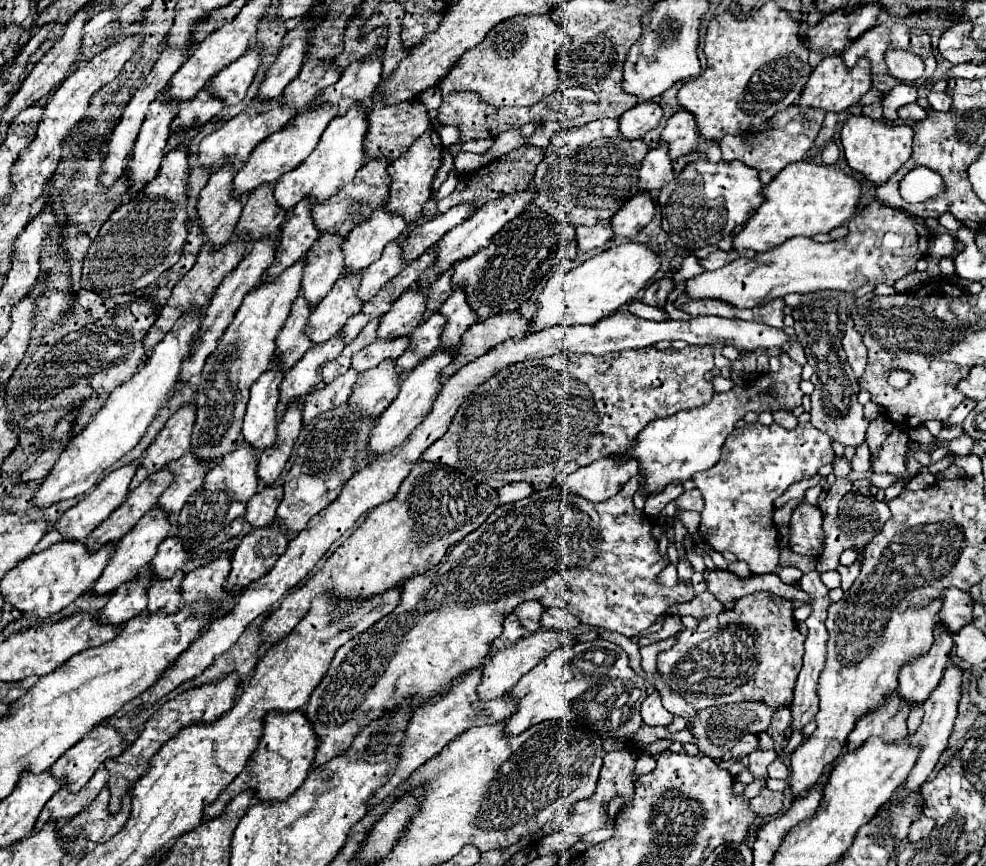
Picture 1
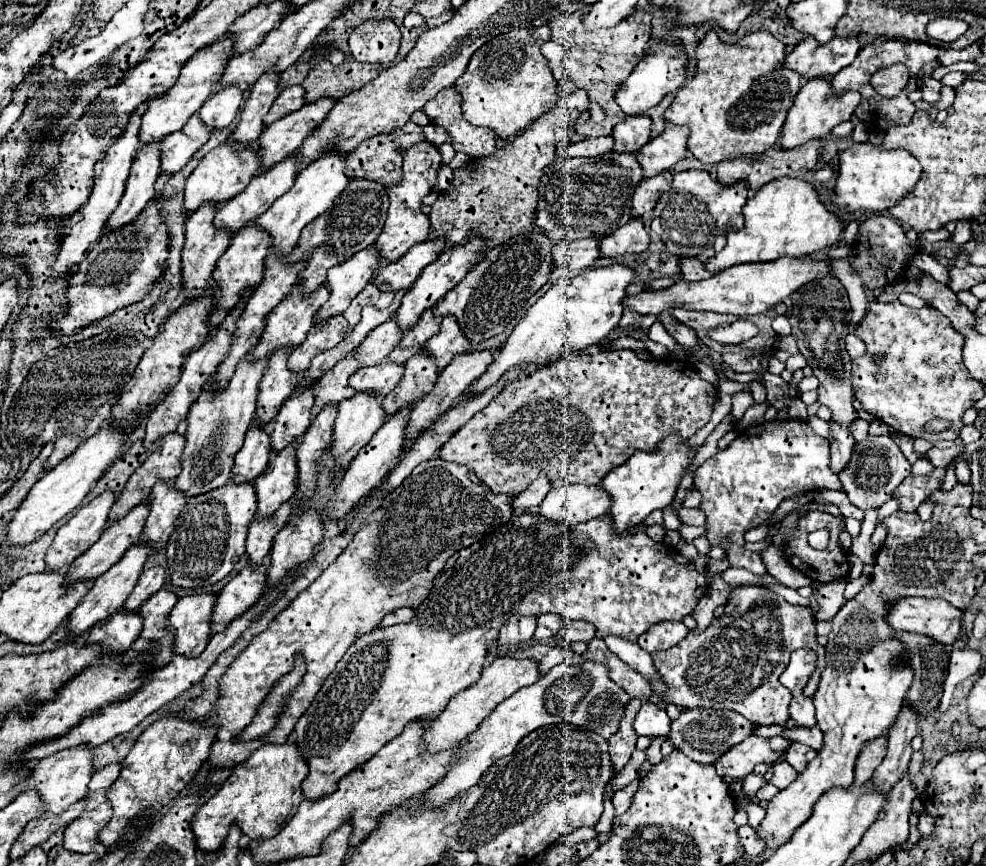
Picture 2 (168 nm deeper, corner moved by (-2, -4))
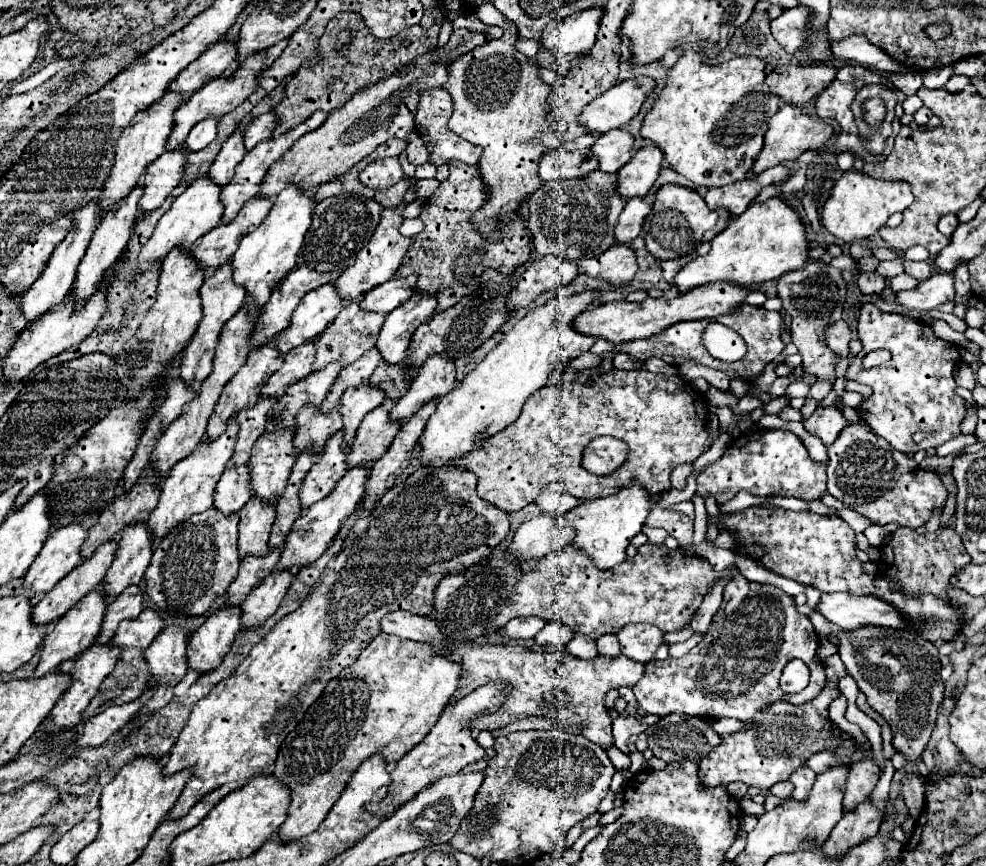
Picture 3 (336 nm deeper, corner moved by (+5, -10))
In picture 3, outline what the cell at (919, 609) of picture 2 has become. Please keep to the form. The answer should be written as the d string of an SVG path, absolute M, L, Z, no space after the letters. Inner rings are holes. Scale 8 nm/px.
M846 592L822 594L818 608L826 620L832 624L854 630L860 626L888 626L888 628L906 628L904 616L892 608L888 602L874 596L852 596Z

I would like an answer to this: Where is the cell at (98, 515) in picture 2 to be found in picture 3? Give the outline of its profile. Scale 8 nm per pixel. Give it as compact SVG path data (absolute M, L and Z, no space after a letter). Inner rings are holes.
M70 524L54 530L24 574L24 588L42 594L50 592L58 580L62 580L78 566L80 546L86 536L88 530L84 530L80 524Z

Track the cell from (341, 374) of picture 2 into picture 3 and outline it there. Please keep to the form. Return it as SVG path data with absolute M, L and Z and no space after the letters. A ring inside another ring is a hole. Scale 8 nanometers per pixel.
M306 404L296 416L296 454L304 452L304 448L316 448L316 454L322 454L326 440L342 430L342 418L338 408L328 414L318 414L318 408Z

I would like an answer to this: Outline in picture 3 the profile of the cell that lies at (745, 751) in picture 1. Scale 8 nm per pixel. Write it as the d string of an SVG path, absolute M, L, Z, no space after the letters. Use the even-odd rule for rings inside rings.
M826 680L826 688L822 688L820 694L810 702L794 706L790 702L778 700L776 704L770 704L768 708L764 708L764 712L758 712L754 718L744 722L744 732L720 736L722 742L700 760L700 780L710 788L726 786L730 782L770 788L776 782L790 780L792 772L804 766L812 754L834 750L836 746L840 746L840 740L848 736L842 730L836 734L836 726L832 726L828 718L828 706L838 696L838 682Z

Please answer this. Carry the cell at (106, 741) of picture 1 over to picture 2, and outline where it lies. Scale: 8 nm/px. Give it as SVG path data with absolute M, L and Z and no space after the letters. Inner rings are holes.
M81 744L77 748L67 748L63 752L57 752L53 756L39 760L35 766L31 766L31 770L35 770L35 780L33 780L33 772L31 772L31 784L35 784L41 798L45 800L47 812L61 814L69 806L73 806L77 800L85 798L89 792L87 784L95 772L93 770L93 748L87 744Z

